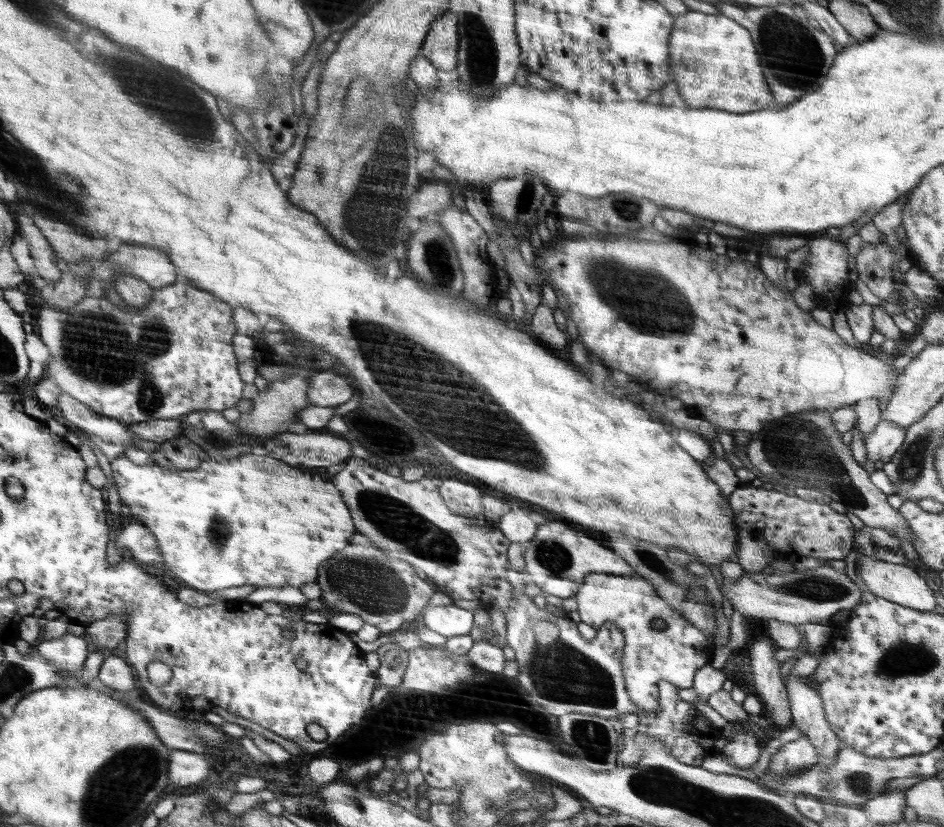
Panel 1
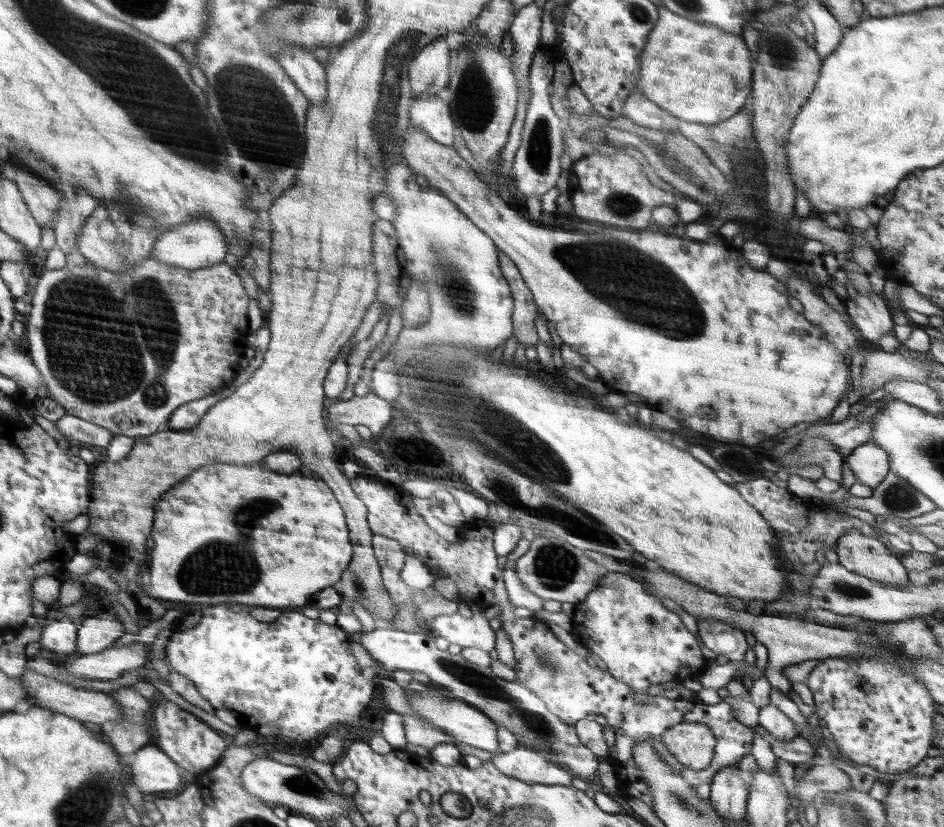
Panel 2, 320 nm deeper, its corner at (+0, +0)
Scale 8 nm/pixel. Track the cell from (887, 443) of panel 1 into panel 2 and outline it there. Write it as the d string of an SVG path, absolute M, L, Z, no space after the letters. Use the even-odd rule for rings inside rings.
M875 442L857 446L845 459L856 481L873 490L884 481L889 471L888 453Z

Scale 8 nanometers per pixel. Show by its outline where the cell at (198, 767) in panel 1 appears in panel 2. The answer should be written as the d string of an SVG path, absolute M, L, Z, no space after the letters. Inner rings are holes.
M157 745L138 749L131 756L131 780L144 794L148 792L166 792L180 786L182 776L176 762Z

